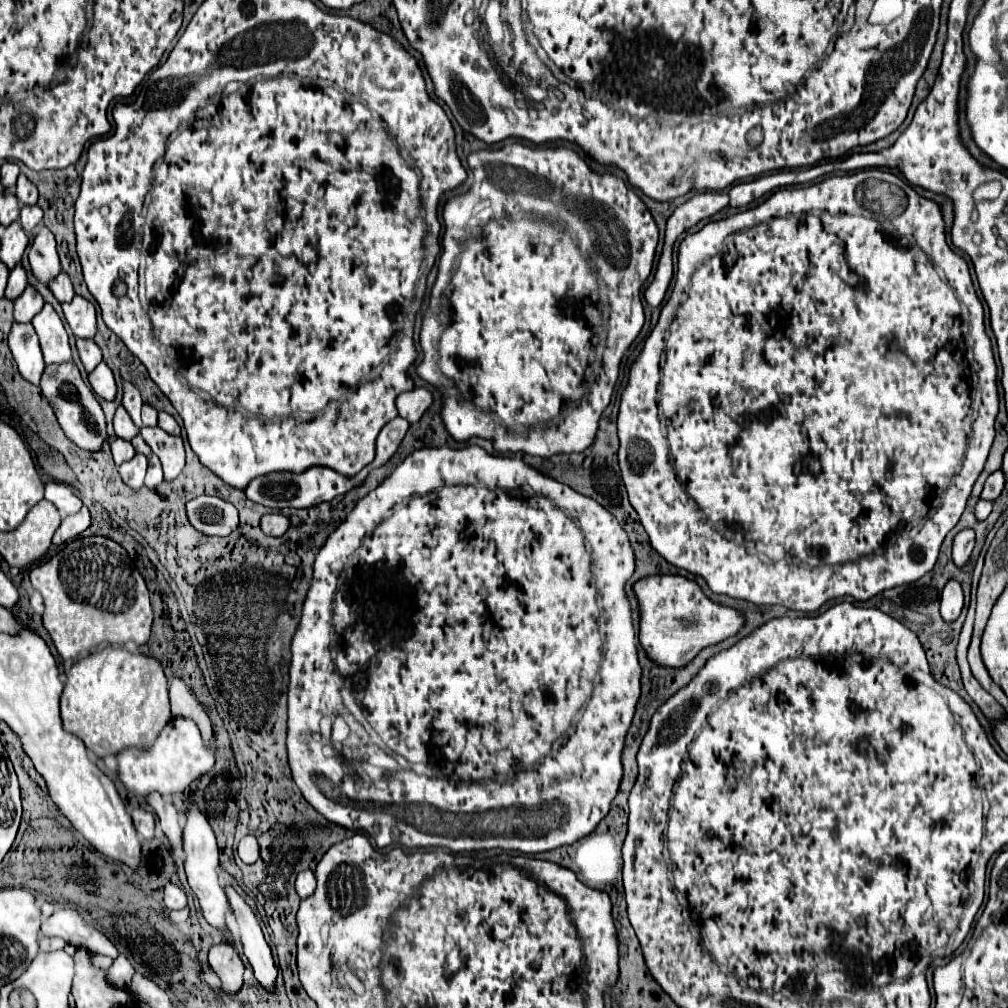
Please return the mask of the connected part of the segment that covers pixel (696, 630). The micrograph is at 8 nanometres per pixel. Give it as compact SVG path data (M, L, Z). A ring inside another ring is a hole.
M681 575L647 577L637 581L633 589L641 605L639 641L647 655L665 667L687 665L703 647L735 635L745 621L735 609L709 601L697 583Z

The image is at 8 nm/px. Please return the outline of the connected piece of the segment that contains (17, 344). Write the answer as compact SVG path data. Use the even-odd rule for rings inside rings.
M13 323L13 329L9 333L9 349L19 367L19 373L33 385L39 385L45 363L41 357L37 333L31 323Z

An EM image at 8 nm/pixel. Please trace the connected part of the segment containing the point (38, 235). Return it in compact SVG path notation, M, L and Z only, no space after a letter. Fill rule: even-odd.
M39 225L35 229L35 239L29 249L29 263L31 263L35 277L41 279L43 283L53 279L61 271L55 237L45 225Z

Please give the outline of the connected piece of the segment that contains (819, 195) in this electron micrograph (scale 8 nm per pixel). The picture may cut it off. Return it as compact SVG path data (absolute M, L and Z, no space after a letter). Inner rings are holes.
M865 169L853 175L843 177L829 177L821 183L809 185L809 187L795 187L795 189L779 189L775 191L767 201L761 205L737 213L733 217L707 223L701 231L687 235L679 245L679 269L675 275L675 285L671 291L669 301L663 305L659 323L651 331L649 339L645 341L643 351L635 359L635 363L629 369L629 383L621 395L619 405L619 419L617 419L617 433L619 433L619 467L621 477L629 495L629 501L633 509L637 511L641 525L645 527L651 547L667 559L671 565L685 569L697 577L703 577L705 583L713 593L725 593L735 599L745 599L755 605L783 605L787 609L797 611L817 611L825 601L851 595L857 601L867 601L885 589L893 589L905 583L913 583L921 579L925 573L929 573L937 561L939 547L945 539L945 535L957 525L965 503L971 495L971 487L977 481L979 473L985 467L991 443L995 439L995 417L999 407L999 391L997 391L997 365L993 359L993 350L990 338L987 337L984 326L984 311L979 297L975 295L975 287L971 283L967 261L957 255L947 245L947 233L945 233L945 221L941 215L941 209L935 201L921 197L911 185L907 185L903 179L889 171L881 169ZM869 181L869 197L873 197L873 211L869 211L861 199L855 197L855 191L861 191L861 185ZM665 319L671 319L667 331L665 331Z

